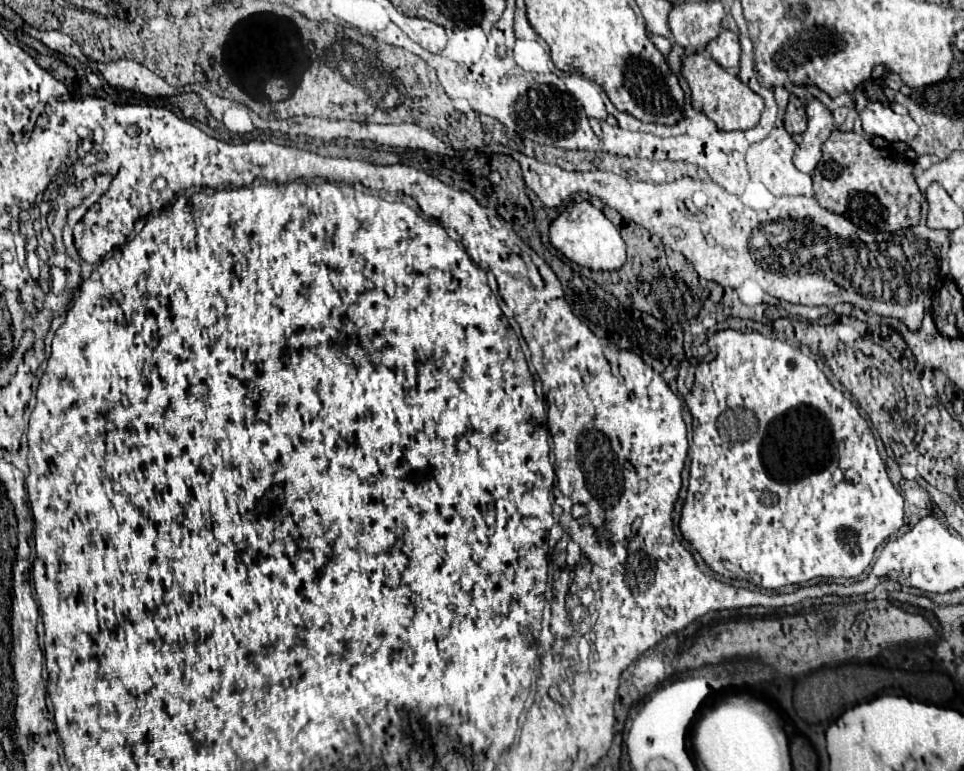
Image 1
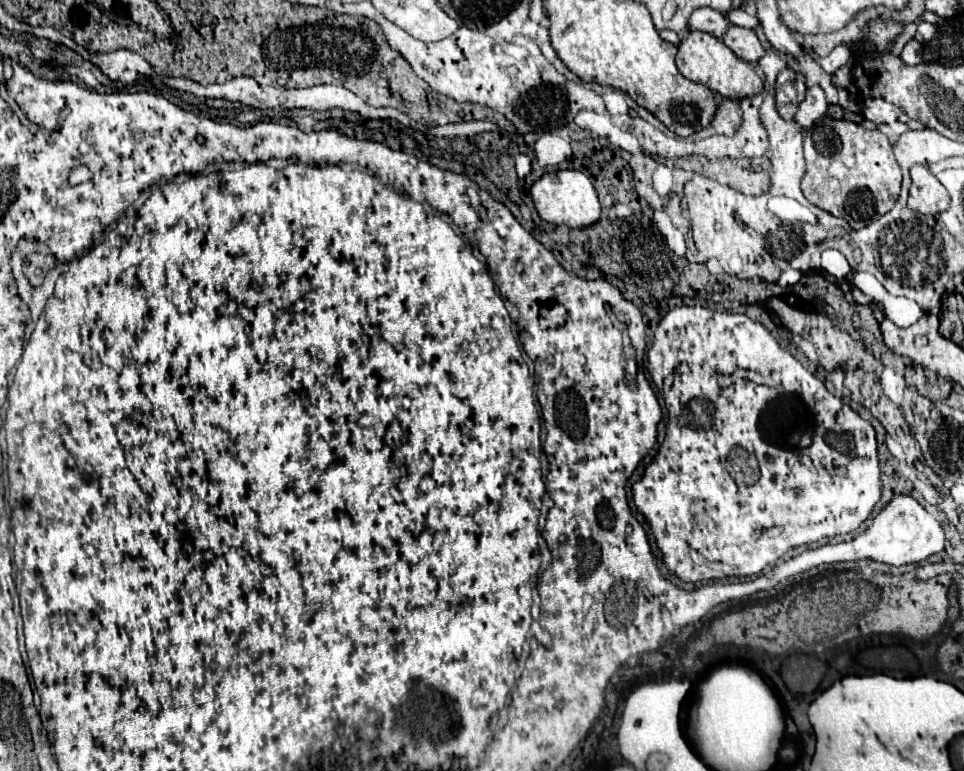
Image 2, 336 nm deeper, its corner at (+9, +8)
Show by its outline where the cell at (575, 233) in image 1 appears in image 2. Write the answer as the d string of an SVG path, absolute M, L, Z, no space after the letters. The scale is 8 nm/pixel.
M558 170L538 178L530 188L534 206L542 220L550 224L566 224L570 228L584 228L600 218L600 202L590 178L580 170Z

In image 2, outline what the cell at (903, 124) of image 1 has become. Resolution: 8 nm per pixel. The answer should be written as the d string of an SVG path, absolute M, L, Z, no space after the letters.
M866 98L864 100L864 118L876 122L876 124L894 124L902 110L882 98Z

